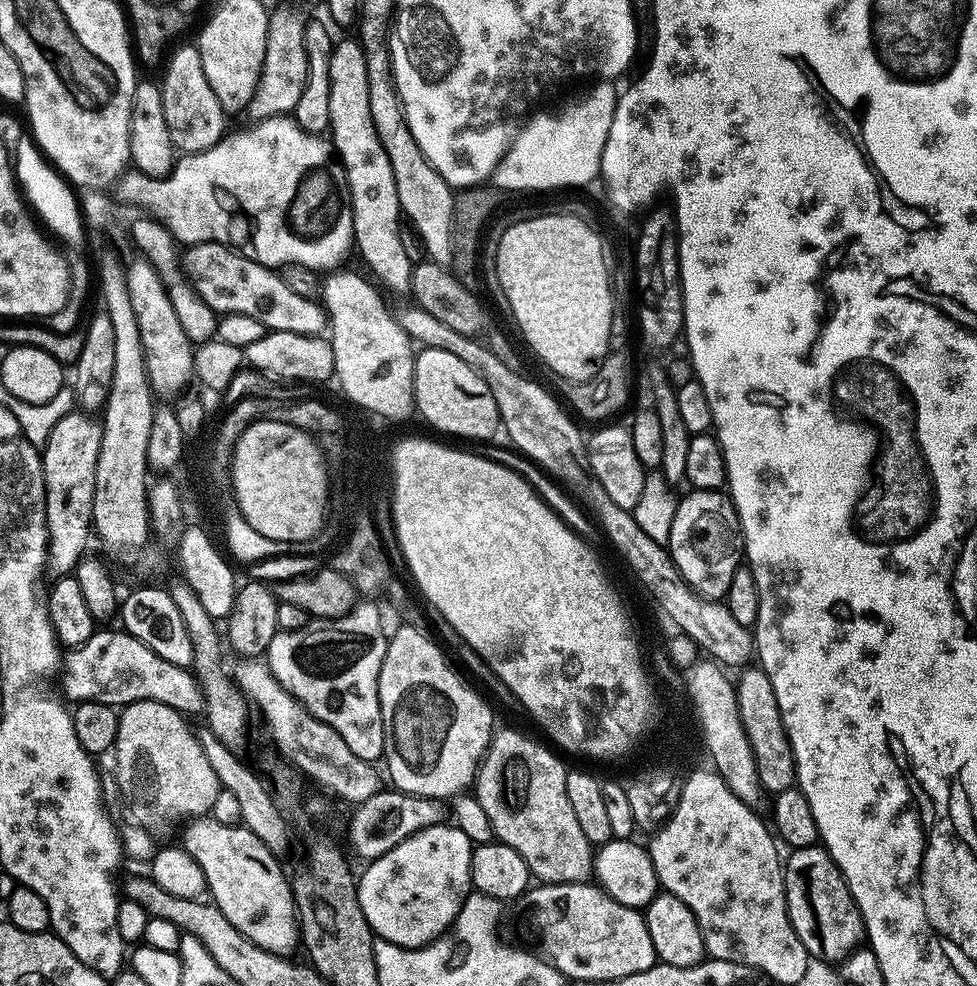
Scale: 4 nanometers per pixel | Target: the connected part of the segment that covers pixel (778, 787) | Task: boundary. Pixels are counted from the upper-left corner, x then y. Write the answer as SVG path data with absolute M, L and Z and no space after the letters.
M745 667L739 676L740 680L735 681L738 714L754 750L760 785L767 793L776 795L796 784L796 762L778 710L778 698L774 698L774 686L770 686L770 678L760 667Z

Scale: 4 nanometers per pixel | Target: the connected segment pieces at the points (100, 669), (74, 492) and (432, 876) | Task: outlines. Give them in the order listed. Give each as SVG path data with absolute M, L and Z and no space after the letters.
M97 630L92 637L82 646L71 649L63 657L62 670L64 668L64 692L72 699L72 702L93 700L113 706L123 706L142 702L143 700L157 700L174 710L183 712L185 717L200 716L204 710L204 695L200 689L195 675L189 669L182 666L174 666L174 662L166 662L166 658L158 658L150 646L138 642L130 633L123 630L117 632L103 632Z
M73 410L67 412L59 422L54 426L54 430L50 430L50 438L44 443L42 449L42 459L44 462L44 481L46 482L46 526L48 527L48 556L46 568L47 571L53 572L53 577L59 578L69 575L75 569L76 565L81 560L85 559L86 553L84 552L88 548L88 535L93 535L94 529L92 526L92 511L94 510L94 478L96 477L96 471L98 470L98 450L100 449L100 443L102 442L102 427L99 423L91 424L89 417L85 413L79 410Z
M445 822L438 826L430 826L426 830L418 830L412 836L408 836L402 842L398 842L398 846L394 846L394 850L390 850L386 854L382 854L378 859L371 861L367 865L368 868L364 873L359 873L358 902L362 906L362 914L366 914L366 922L372 928L373 933L379 939L386 942L394 942L400 948L422 948L425 944L431 944L432 941L438 939L443 932L447 932L456 922L456 915L462 910L464 900L468 897L469 892L473 891L472 875L470 874L470 866L472 865L472 850L474 845L470 842L470 838L466 838L466 834L462 834L462 830L458 830L451 823Z

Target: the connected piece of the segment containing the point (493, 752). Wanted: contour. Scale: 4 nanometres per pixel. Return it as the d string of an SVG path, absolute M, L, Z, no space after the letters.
M512 728L499 729L476 771L474 794L490 818L493 837L510 850L518 850L537 881L583 884L594 876L594 845L582 834L570 807L566 794L569 769L544 744Z

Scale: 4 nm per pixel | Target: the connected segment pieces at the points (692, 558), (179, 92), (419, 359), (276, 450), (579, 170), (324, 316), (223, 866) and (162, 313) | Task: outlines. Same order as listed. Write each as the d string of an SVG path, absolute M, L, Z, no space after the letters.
M697 488L689 493L679 497L666 547L684 581L699 596L723 601L730 590L734 570L742 566L744 536L740 533L740 519L727 491Z
M192 43L185 48L178 48L167 57L168 69L160 84L162 118L166 118L166 130L170 130L170 142L177 153L205 152L225 136L226 113L214 90L210 90L210 82L206 82L206 70L202 70L199 47Z
M421 347L416 352L414 394L415 411L421 412L425 422L433 424L440 432L484 440L501 427L498 406L494 402L494 394L490 394L490 386L486 386L482 377L470 370L470 366L462 362L462 358L449 354L447 350Z
M263 418L253 421L238 438L233 454L233 484L236 494L235 507L246 522L265 535L269 542L295 546L300 544L300 536L309 536L312 528L320 524L320 504L324 504L324 468L320 468L320 456L308 441L303 430L292 432L293 425L281 418Z
M596 82L592 89L581 100L573 104L564 104L557 112L540 112L524 129L513 135L508 149L504 151L496 169L490 177L495 187L509 192L544 192L547 188L557 190L580 190L583 184L588 184L592 179L600 176L600 163L602 150L606 146L606 138L610 134L610 122L614 122L614 110L618 88L612 82Z
M194 244L185 247L182 269L198 298L218 314L250 314L250 318L258 318L265 329L274 332L318 336L328 328L328 313L316 300L302 298L302 294L286 286L279 271L246 258L227 244Z
M197 818L191 821L187 828L189 829L184 834L182 847L190 853L194 862L198 862L198 866L202 866L204 877L208 883L206 892L211 903L216 904L218 910L222 910L222 914L226 914L230 926L234 926L234 930L238 930L243 936L250 938L250 942L262 946L262 950L275 956L291 957L292 951L300 944L300 921L296 918L296 903L292 897L290 876L284 873L282 866L284 864L250 829L240 824L222 826L222 822L211 818Z
M136 258L126 268L130 302L134 305L134 314L138 318L138 334L142 334L142 350L144 361L148 367L148 381L152 384L153 393L160 396L176 396L188 383L193 383L194 346L186 338L182 330L182 322L178 322L178 314L174 314L174 306L168 297L168 289L164 287L158 273L152 269L147 259Z

